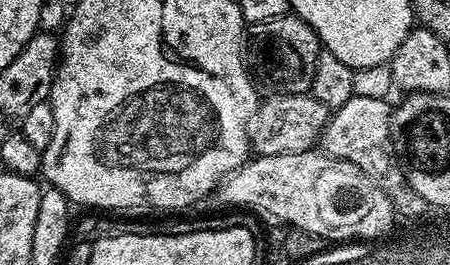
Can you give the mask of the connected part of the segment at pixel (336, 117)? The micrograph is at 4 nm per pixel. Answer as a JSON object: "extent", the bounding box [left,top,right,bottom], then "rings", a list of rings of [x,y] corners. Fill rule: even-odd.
{"extent":[322,97,401,191],"rings":[[[351,97],[340,109],[334,110],[323,129],[322,152],[329,157],[353,163],[388,191],[401,185],[401,165],[391,143],[392,106],[384,99]]]}

